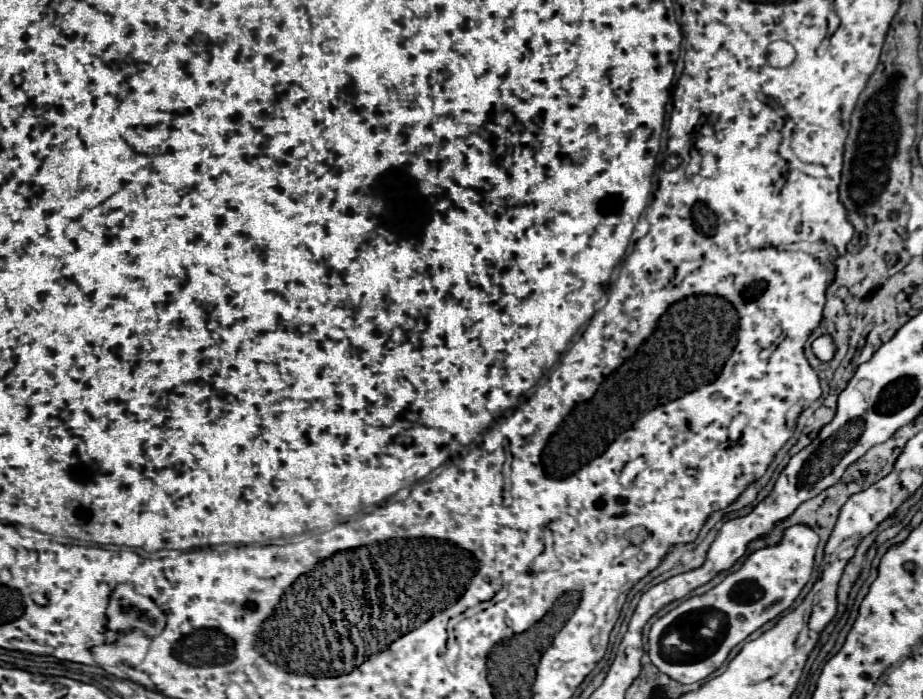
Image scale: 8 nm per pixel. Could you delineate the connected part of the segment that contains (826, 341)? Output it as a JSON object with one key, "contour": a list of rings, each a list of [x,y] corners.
{"contour":[[[826,334],[818,336],[818,338],[812,342],[812,352],[814,352],[814,356],[816,356],[818,360],[830,362],[830,360],[834,358],[834,354],[836,354],[836,344],[834,344],[832,336],[826,336]]]}

